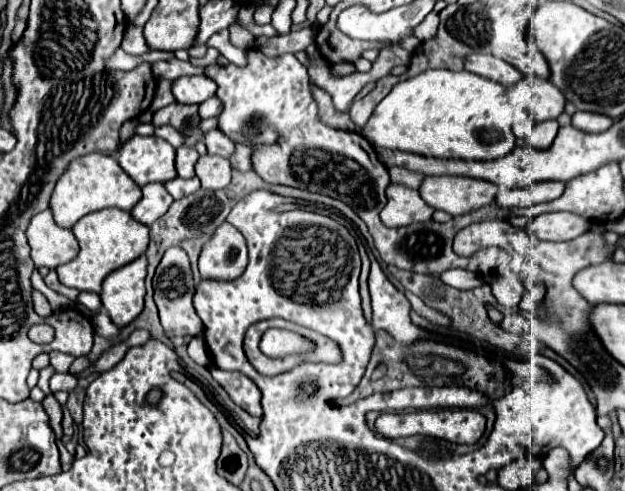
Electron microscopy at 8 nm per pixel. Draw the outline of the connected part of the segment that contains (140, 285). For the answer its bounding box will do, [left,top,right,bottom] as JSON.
[102,255,146,327]

